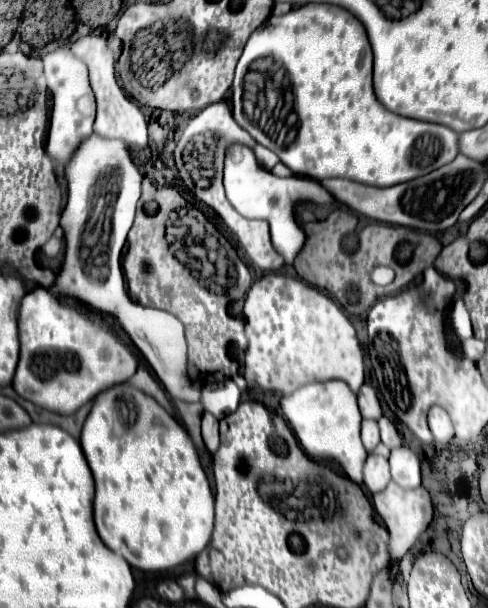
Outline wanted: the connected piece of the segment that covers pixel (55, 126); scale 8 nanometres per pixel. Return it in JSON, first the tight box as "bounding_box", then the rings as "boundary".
{"bounding_box":[44,47,96,165],"boundary":[[[58,47],[56,51],[44,57],[44,75],[46,75],[48,89],[52,93],[52,115],[50,115],[46,151],[54,161],[66,165],[66,161],[80,145],[80,141],[92,133],[96,101],[94,101],[92,87],[88,83],[88,67],[84,65],[84,61],[74,57],[74,53],[68,47]]]}

